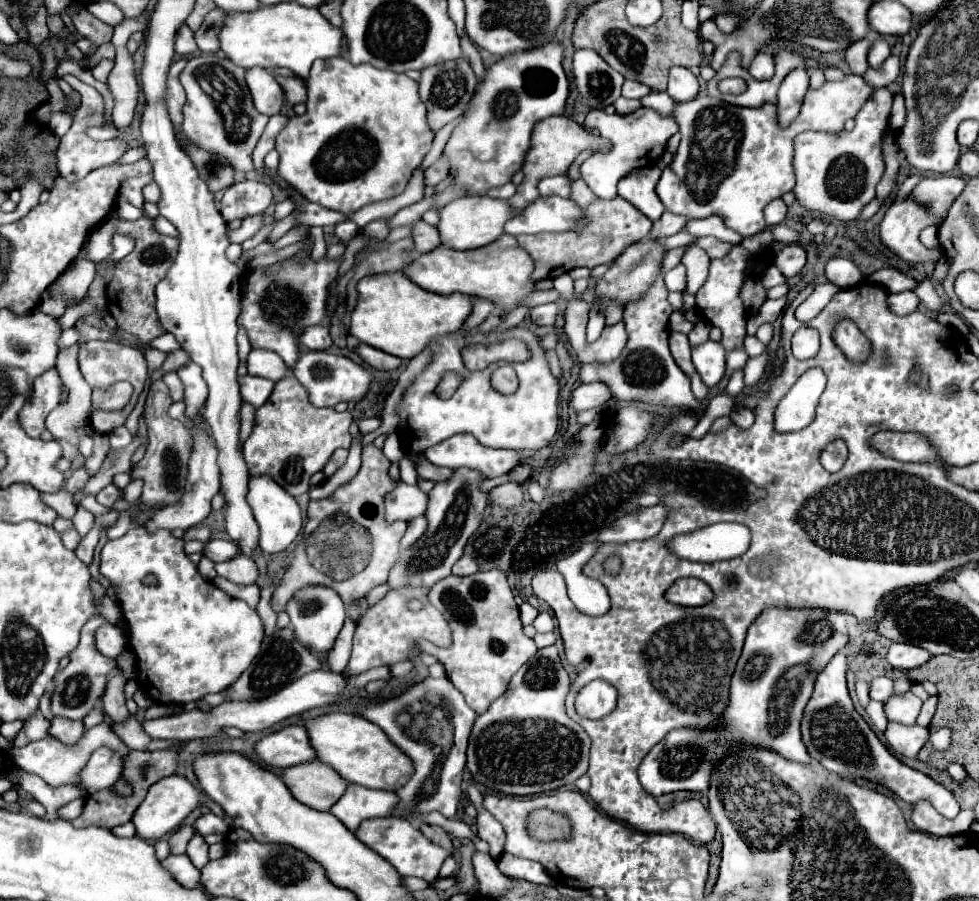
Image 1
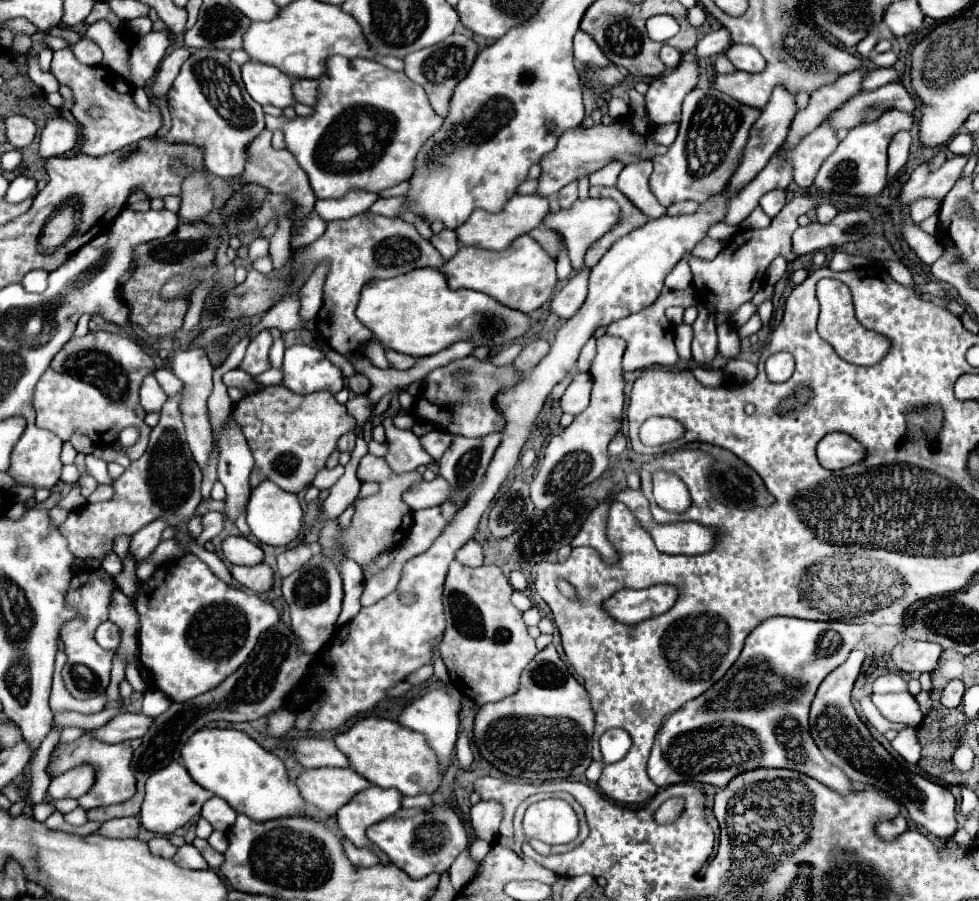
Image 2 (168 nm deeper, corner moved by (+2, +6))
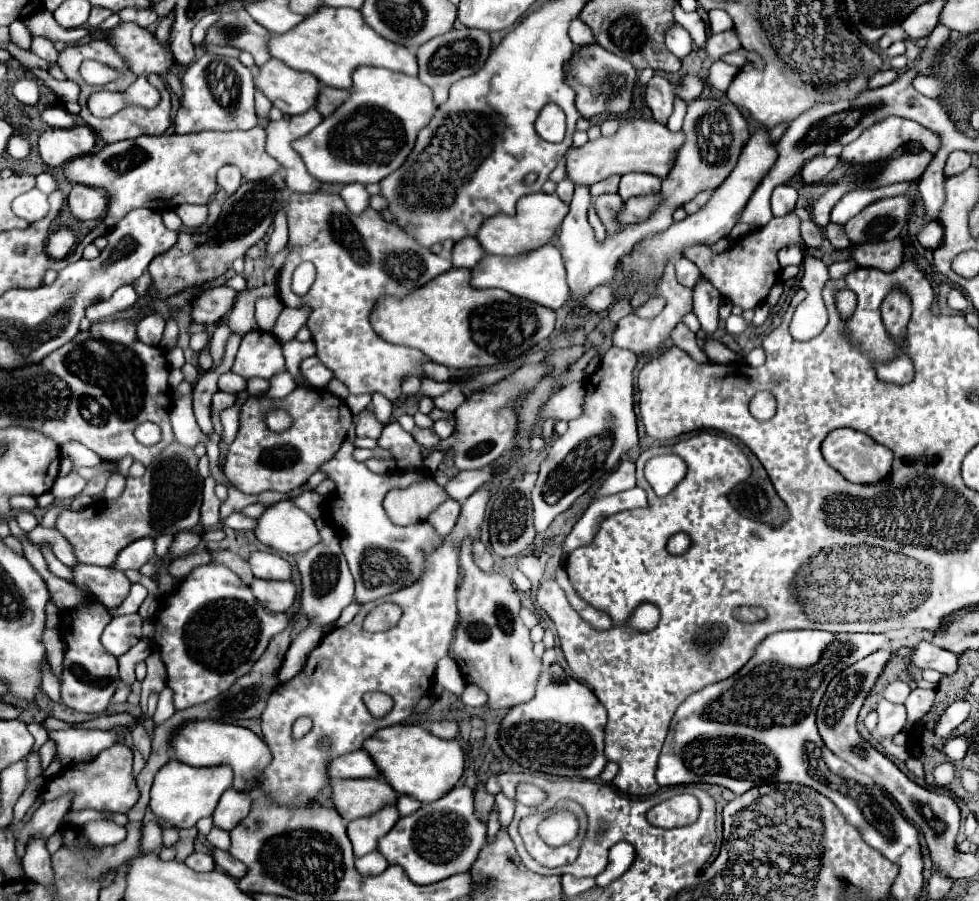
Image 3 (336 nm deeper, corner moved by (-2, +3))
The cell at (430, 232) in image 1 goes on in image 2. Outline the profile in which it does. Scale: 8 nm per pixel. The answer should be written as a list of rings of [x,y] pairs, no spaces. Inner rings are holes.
[[[441,230],[439,234],[433,234],[429,242],[439,250],[439,254],[443,254],[445,260],[449,260],[457,252],[457,248],[459,248],[457,236],[455,236],[453,230]]]

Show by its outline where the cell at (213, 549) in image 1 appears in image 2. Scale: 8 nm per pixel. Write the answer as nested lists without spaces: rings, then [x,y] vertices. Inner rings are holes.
[[[229,536],[229,538],[225,538],[221,548],[223,548],[225,558],[231,564],[253,566],[253,564],[259,564],[263,560],[263,550],[257,544],[253,544],[247,538],[243,538],[243,536]]]

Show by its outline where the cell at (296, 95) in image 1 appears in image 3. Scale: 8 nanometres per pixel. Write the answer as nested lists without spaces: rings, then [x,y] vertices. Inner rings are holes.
[[[323,87],[315,109],[319,109],[319,113],[321,113],[323,117],[329,117],[329,115],[343,103],[343,99],[347,99],[347,97],[349,97],[349,91],[345,91],[345,89]]]

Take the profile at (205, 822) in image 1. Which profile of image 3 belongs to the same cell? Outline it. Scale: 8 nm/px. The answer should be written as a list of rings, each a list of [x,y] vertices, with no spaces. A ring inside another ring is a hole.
[[[229,787],[221,795],[221,801],[213,813],[213,823],[219,829],[231,831],[235,825],[239,825],[239,821],[243,821],[247,817],[249,809],[251,809],[251,795],[239,793],[237,789]]]

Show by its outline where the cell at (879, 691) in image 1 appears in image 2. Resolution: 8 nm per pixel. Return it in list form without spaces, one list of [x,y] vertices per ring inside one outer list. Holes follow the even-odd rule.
[[[891,672],[891,674],[883,674],[873,682],[873,692],[875,694],[885,694],[885,692],[899,692],[899,690],[907,690],[907,680],[905,676]]]

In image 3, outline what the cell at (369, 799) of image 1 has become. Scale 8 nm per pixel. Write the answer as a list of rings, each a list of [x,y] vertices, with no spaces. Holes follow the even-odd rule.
[[[383,807],[373,817],[355,819],[347,825],[347,835],[353,843],[355,857],[363,857],[377,849],[377,841],[385,837],[399,819],[399,811],[395,807]]]

